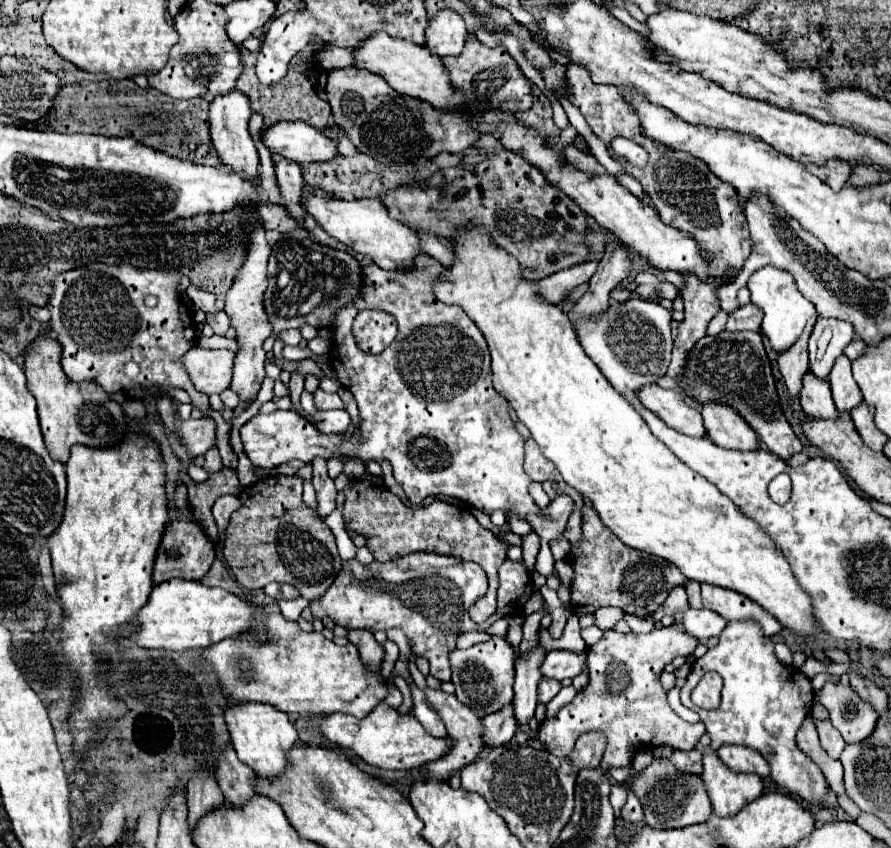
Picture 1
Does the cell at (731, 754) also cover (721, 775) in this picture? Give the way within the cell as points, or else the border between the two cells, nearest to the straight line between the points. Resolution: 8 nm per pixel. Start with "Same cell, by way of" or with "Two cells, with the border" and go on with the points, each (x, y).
Two cells, with the border (717, 752), (717, 756), (730, 771), (734, 773), (753, 773), (763, 779)

